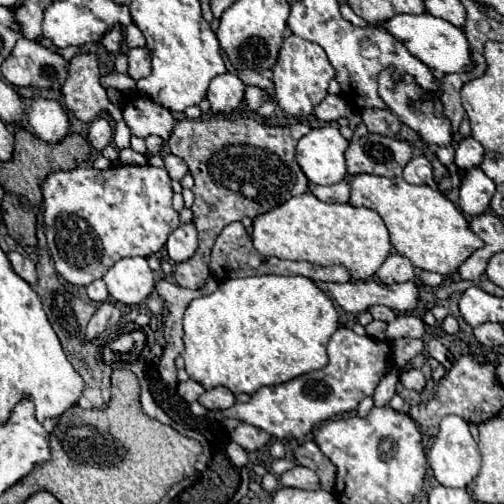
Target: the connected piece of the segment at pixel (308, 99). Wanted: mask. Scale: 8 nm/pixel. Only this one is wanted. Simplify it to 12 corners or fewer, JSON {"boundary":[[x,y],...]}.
{"boundary":[[291,34],[271,70],[275,102],[309,116],[335,70],[323,48]]}

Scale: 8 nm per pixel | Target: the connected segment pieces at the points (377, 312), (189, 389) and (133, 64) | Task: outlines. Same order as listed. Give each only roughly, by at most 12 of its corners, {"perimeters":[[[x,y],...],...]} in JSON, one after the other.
{"perimeters":[[[371,306],[369,314],[375,320],[391,322],[397,314],[387,306]],[[195,380],[179,382],[177,394],[187,402],[197,400],[205,388]],[[143,48],[129,56],[129,76],[139,80],[151,74],[151,58]]]}

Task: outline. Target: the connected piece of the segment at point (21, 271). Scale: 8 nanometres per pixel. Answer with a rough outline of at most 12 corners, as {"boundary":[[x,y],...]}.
{"boundary":[[14,251],[9,261],[17,276],[32,286],[37,283],[36,265]]}

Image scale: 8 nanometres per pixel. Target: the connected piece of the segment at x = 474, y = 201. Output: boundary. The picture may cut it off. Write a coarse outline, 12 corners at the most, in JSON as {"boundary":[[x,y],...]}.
{"boundary":[[481,168],[465,174],[459,206],[469,216],[489,210],[495,184]]}

